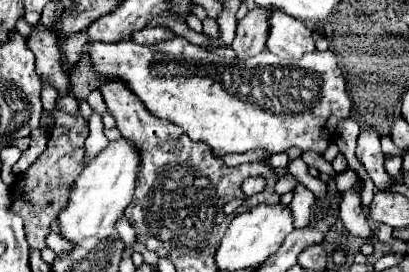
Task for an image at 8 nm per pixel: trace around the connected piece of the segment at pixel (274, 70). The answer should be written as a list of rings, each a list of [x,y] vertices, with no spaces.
[[[177,36],[153,46],[141,46],[129,40],[117,44],[95,42],[87,46],[87,52],[99,78],[125,80],[155,116],[175,122],[189,134],[191,140],[209,144],[217,156],[223,156],[227,152],[243,154],[257,148],[263,148],[271,154],[287,152],[289,148],[299,148],[303,152],[313,150],[323,154],[333,142],[333,134],[337,132],[339,122],[349,118],[351,112],[345,78],[331,50],[313,50],[299,60],[279,58],[265,50],[253,58],[235,60],[231,58],[231,52],[219,56]]]

